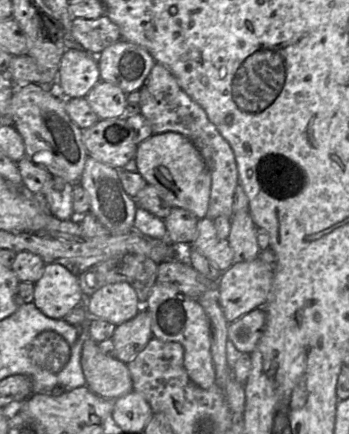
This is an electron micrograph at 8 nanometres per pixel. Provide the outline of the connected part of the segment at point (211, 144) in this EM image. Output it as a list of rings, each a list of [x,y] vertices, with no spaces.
[[[155,63],[145,79],[140,93],[140,114],[147,120],[153,134],[178,132],[187,137],[202,155],[211,175],[211,192],[206,217],[232,217],[233,195],[238,185],[238,169],[233,150],[210,122],[204,109],[194,102],[179,86],[173,74]]]

